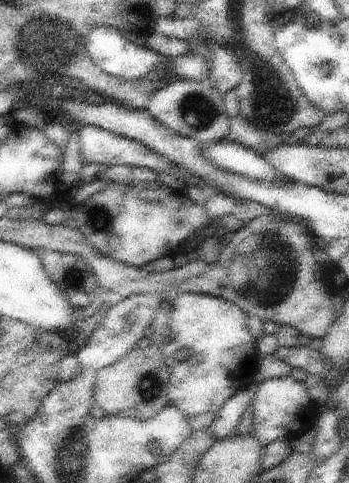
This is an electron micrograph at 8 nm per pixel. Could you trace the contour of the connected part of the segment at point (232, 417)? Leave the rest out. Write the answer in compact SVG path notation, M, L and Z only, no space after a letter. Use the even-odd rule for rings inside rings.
M252 381L249 387L237 390L237 393L223 405L210 426L216 440L223 440L237 434L237 426L242 420L245 409L254 403L257 389L258 385Z

